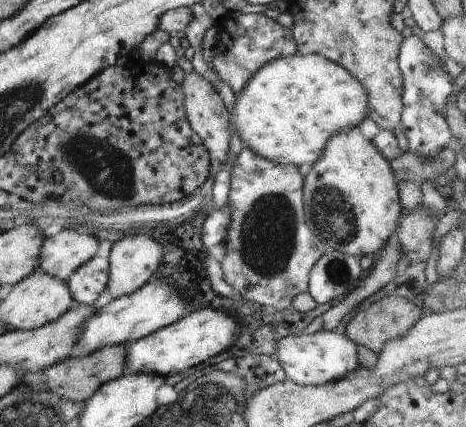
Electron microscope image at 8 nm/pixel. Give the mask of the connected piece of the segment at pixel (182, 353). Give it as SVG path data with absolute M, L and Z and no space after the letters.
M198 309L170 326L160 328L144 338L129 343L125 373L146 372L146 374L164 378L169 375L182 374L206 362L208 358L224 352L234 342L236 334L238 334L238 324L230 316L222 314L222 310Z

